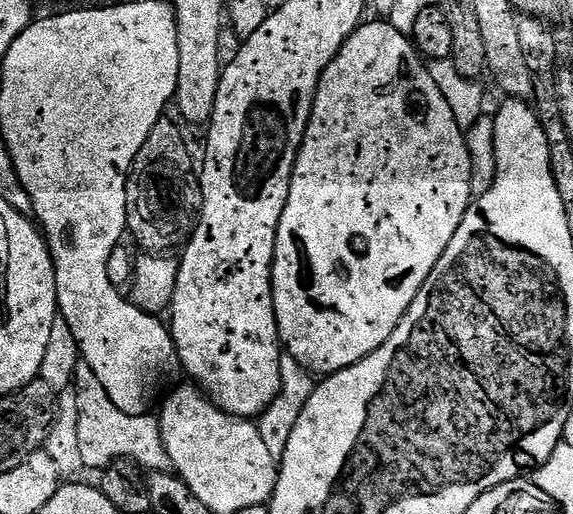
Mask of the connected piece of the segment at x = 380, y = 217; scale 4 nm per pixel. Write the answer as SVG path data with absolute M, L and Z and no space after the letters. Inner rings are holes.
M366 21L359 25L350 34L348 41L344 41L340 53L328 65L328 69L322 71L310 123L306 127L304 141L296 157L288 189L288 201L284 205L284 213L280 217L276 233L272 282L278 337L282 341L285 354L292 356L301 367L318 377L356 365L361 359L380 349L380 345L384 345L388 337L392 337L396 325L400 325L412 301L416 301L416 293L420 293L424 281L428 281L432 269L436 269L436 261L444 257L448 241L452 241L456 229L460 229L460 221L464 221L464 213L472 202L472 161L468 157L466 132L460 129L460 125L456 125L456 117L452 117L452 109L448 106L448 101L444 101L444 93L436 89L436 81L432 81L430 68L418 54L413 42L388 21L376 22L380 23Z

